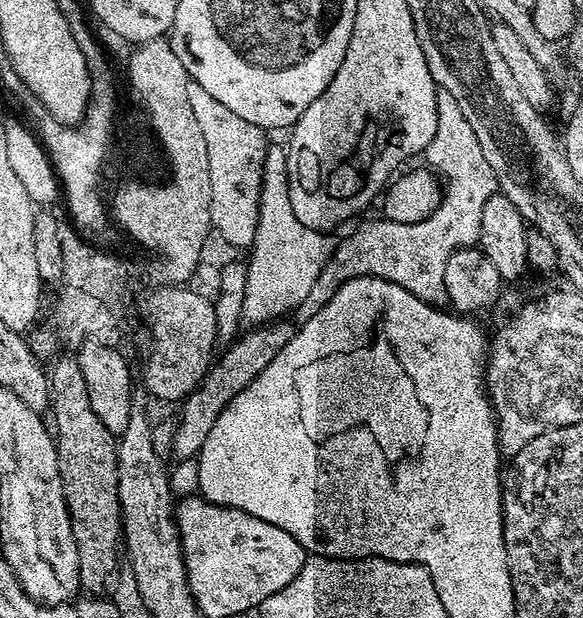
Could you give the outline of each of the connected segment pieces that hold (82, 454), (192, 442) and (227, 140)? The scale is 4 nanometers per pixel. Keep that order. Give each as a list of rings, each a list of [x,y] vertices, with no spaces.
[[[61,355],[55,361],[56,366],[50,370],[50,408],[51,411],[56,411],[56,428],[54,424],[56,452],[60,462],[60,473],[64,478],[64,492],[68,502],[68,512],[72,515],[72,529],[80,550],[80,587],[84,590],[89,588],[92,591],[89,593],[96,594],[99,593],[96,591],[111,578],[112,571],[116,568],[116,555],[120,552],[120,544],[122,548],[122,517],[120,515],[120,499],[118,498],[118,450],[116,449],[118,440],[110,430],[106,430],[106,426],[102,424],[102,418],[98,418],[98,414],[94,414],[94,406],[90,406],[90,390],[86,390],[86,378],[82,378],[82,366],[76,361],[75,355],[68,355]]]
[[[276,322],[257,330],[248,330],[252,332],[246,333],[241,340],[234,341],[225,350],[224,357],[221,360],[219,357],[219,360],[209,369],[204,383],[187,400],[183,401],[184,413],[180,416],[180,426],[178,424],[174,430],[175,455],[195,457],[199,453],[200,447],[206,442],[214,422],[218,422],[224,407],[238,393],[246,390],[246,386],[250,386],[250,382],[254,382],[254,378],[258,378],[258,374],[262,374],[262,370],[266,370],[266,366],[270,366],[274,354],[278,350],[282,350],[282,346],[286,346],[286,342],[290,342],[290,338],[296,333],[297,325],[292,322],[280,323],[284,322]]]
[[[189,79],[190,106],[194,109],[194,118],[198,118],[198,127],[202,129],[202,138],[206,138],[206,154],[210,162],[210,182],[212,183],[212,201],[210,218],[215,233],[225,245],[233,249],[251,249],[256,240],[258,218],[260,214],[260,187],[264,159],[270,143],[265,129],[238,118],[234,110],[226,110],[218,98],[206,94],[198,82]]]

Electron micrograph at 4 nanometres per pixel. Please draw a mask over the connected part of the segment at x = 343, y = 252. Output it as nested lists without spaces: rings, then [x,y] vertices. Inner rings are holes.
[[[440,88],[437,91],[436,113],[438,126],[422,156],[428,159],[427,167],[446,181],[440,206],[422,222],[403,224],[377,218],[358,225],[341,244],[339,241],[333,247],[331,258],[326,262],[322,274],[318,274],[318,282],[314,282],[310,294],[306,294],[304,301],[294,309],[297,325],[310,322],[310,318],[314,318],[314,314],[318,314],[318,310],[322,310],[322,306],[334,298],[341,284],[359,276],[377,276],[394,282],[402,286],[402,290],[410,290],[414,298],[433,306],[449,303],[446,262],[452,252],[459,248],[471,248],[479,241],[480,228],[484,225],[484,208],[488,199],[497,195],[498,185],[494,170],[490,170],[490,162],[486,162],[486,154],[482,154],[478,134],[470,130],[470,122],[466,114],[462,114],[450,90]]]

